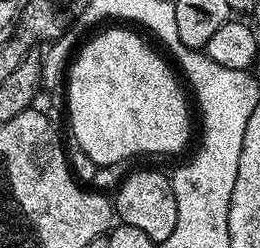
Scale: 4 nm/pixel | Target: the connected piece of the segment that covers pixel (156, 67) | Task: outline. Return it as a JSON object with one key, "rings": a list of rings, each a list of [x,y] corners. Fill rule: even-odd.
{"rings":[[[130,28],[122,29],[126,30],[100,31],[91,42],[83,44],[82,51],[80,46],[68,66],[68,85],[65,90],[66,102],[70,105],[72,138],[80,144],[80,148],[84,148],[84,152],[88,152],[99,168],[126,162],[137,154],[174,154],[184,149],[190,138],[190,110],[182,95],[183,83],[179,75],[165,57],[162,59],[141,38],[141,33]]]}

